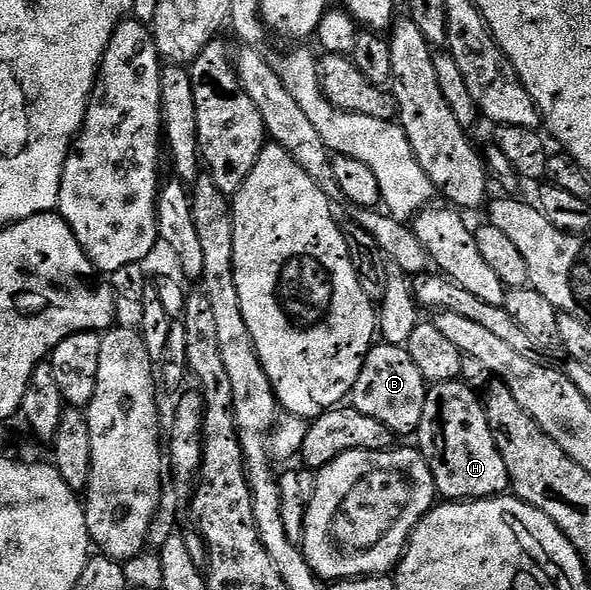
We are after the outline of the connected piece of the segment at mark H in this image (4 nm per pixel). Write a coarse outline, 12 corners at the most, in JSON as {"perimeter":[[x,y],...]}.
{"perimeter":[[434,382],[415,435],[445,500],[510,489],[484,401]]}

